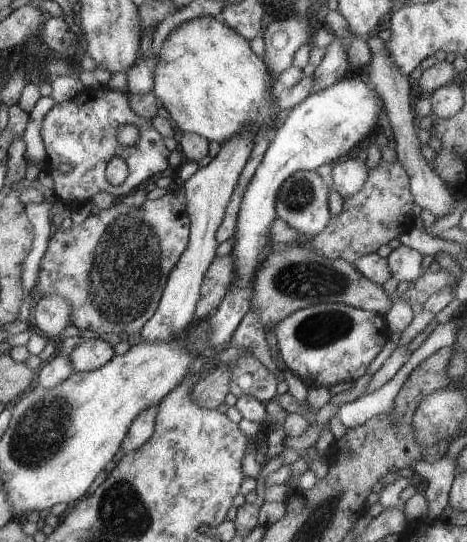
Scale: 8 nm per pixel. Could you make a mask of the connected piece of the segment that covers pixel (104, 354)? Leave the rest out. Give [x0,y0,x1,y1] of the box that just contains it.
[70,339,116,371]

